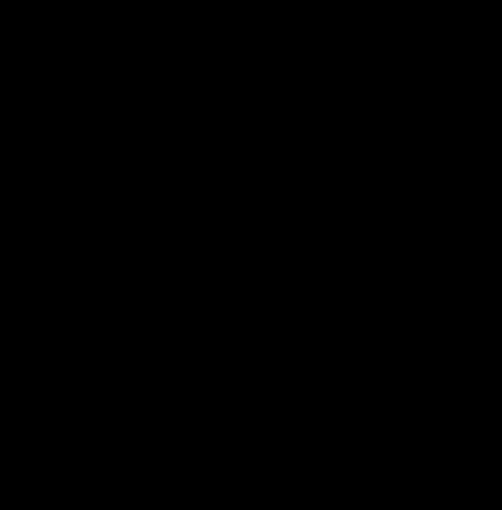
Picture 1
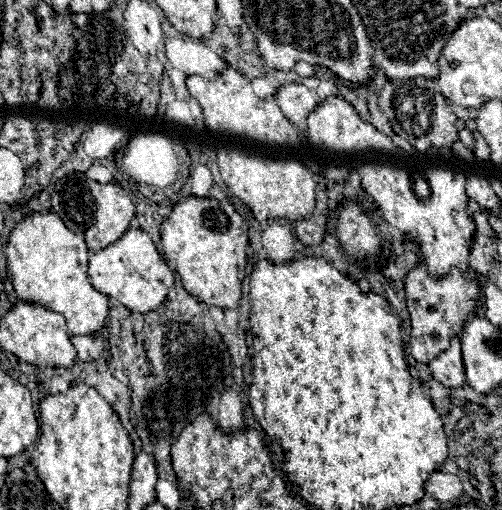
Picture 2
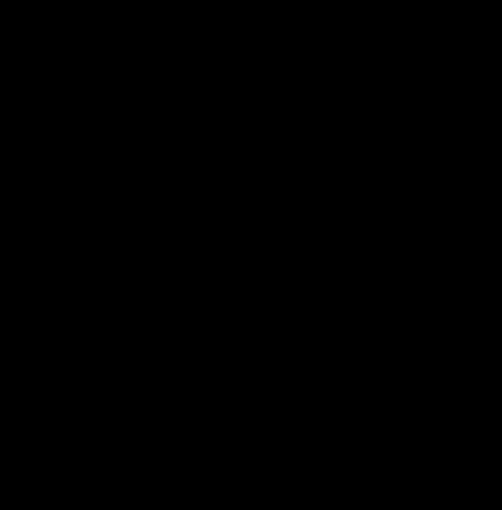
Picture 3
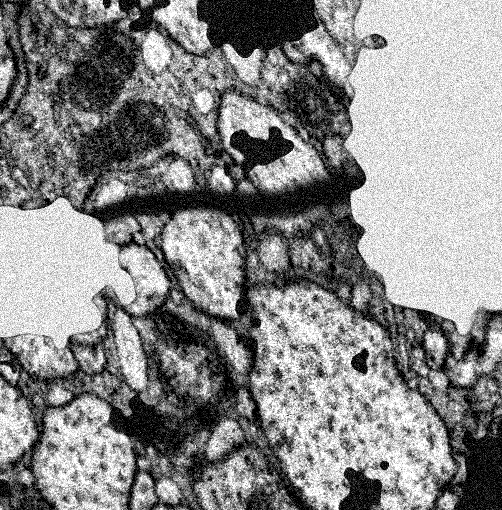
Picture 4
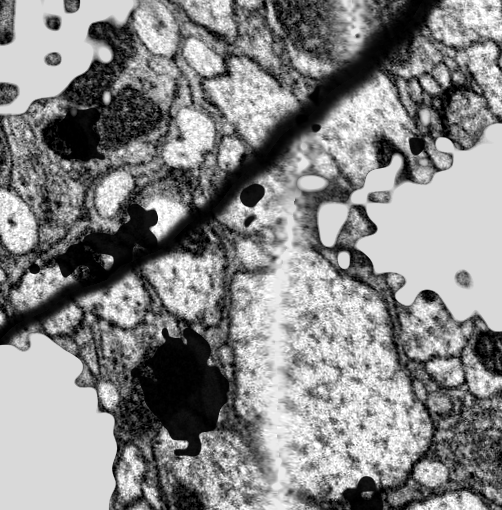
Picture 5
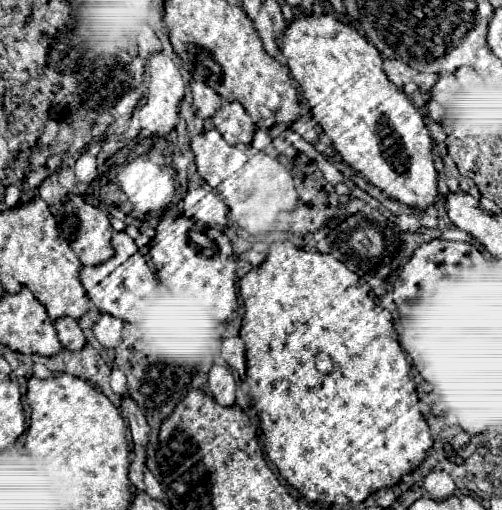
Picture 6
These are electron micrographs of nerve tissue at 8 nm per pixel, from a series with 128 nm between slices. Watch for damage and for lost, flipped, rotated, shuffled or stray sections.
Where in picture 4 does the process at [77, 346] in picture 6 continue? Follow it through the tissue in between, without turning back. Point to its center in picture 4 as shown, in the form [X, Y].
[93, 360]

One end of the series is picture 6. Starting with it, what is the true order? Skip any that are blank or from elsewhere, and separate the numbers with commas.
6, 5, 2, 4

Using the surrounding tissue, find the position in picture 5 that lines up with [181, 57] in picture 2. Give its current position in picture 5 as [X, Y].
[205, 68]

